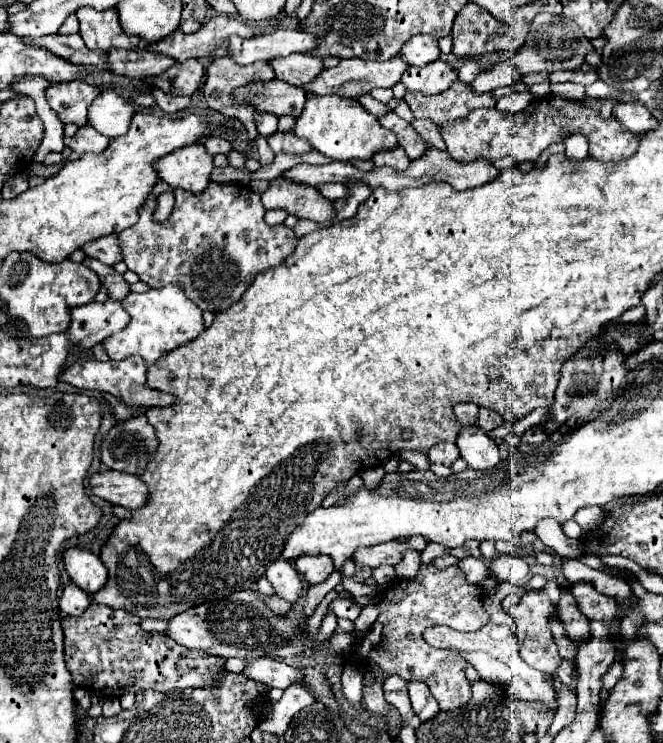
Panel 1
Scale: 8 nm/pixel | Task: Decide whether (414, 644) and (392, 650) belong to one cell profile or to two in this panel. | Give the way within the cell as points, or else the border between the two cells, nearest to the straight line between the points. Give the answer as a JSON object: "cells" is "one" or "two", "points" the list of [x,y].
{"cells":"one","points":[[401,644]]}

